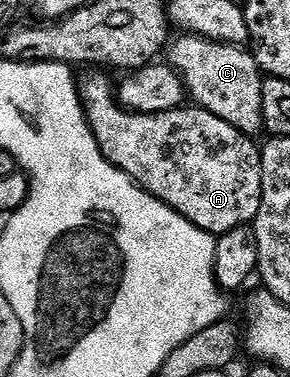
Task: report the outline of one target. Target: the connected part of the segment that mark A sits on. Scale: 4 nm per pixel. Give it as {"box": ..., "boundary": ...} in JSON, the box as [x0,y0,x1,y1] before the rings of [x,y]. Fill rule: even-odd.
{"box":[81,73,263,236],"boundary":[[[91,73],[81,83],[81,102],[87,117],[87,124],[95,134],[101,153],[117,169],[144,187],[153,197],[167,203],[185,221],[193,221],[197,229],[213,236],[224,235],[238,227],[254,224],[261,209],[263,186],[261,185],[260,148],[255,147],[256,140],[250,135],[242,135],[229,121],[221,121],[213,113],[198,105],[184,105],[175,111],[166,111],[156,115],[138,115],[119,105],[113,94],[113,83],[106,79],[106,74]]]}

